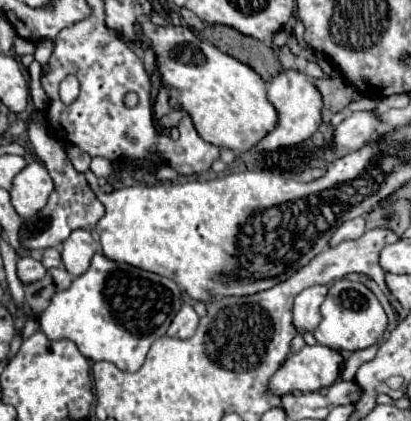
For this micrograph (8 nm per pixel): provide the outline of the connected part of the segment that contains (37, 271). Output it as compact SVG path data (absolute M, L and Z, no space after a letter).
M29 256L19 258L19 262L17 262L17 276L23 282L23 286L27 286L27 284L31 284L35 280L41 280L45 276L45 272L47 272L45 266L41 262L29 258Z

